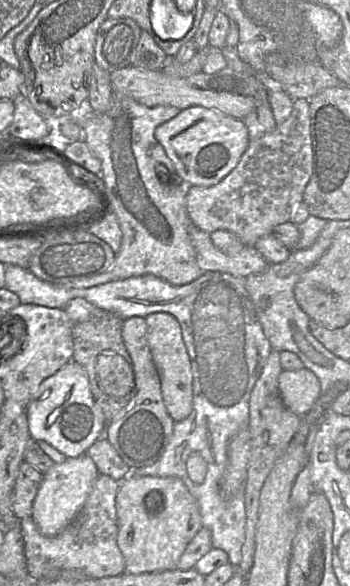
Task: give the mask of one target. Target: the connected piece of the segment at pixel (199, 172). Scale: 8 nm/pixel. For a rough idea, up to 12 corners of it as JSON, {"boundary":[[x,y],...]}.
{"boundary":[[190,106],[154,137],[187,186],[216,185],[249,144],[243,121]]}

